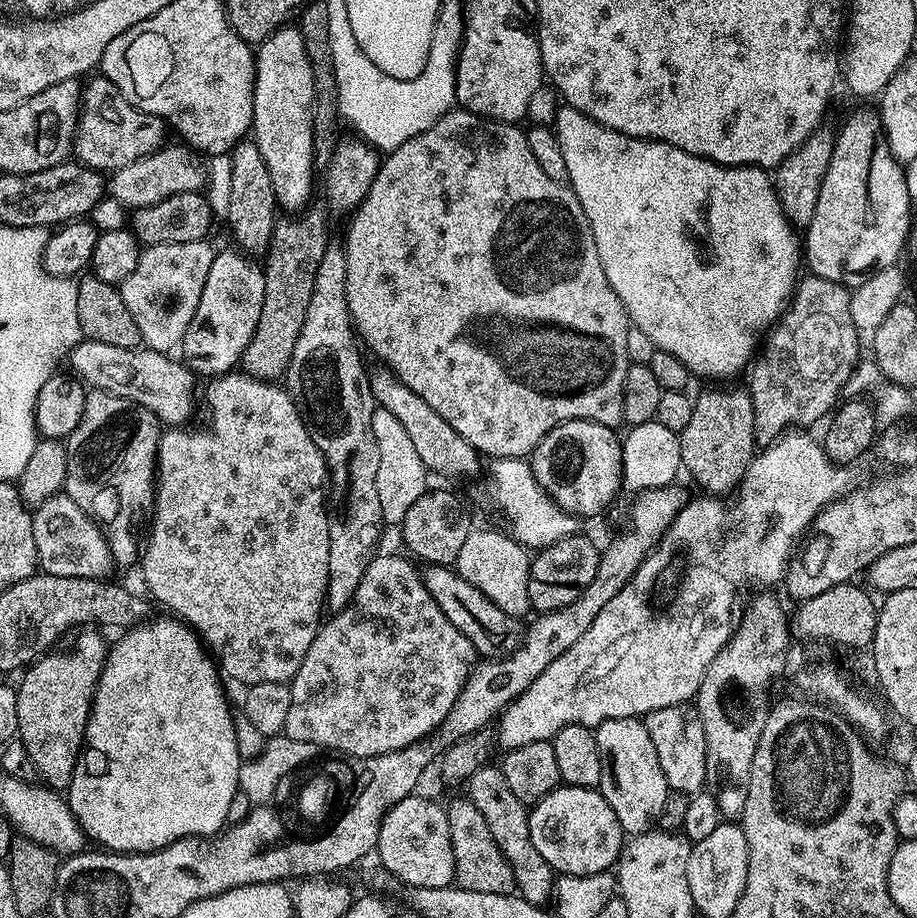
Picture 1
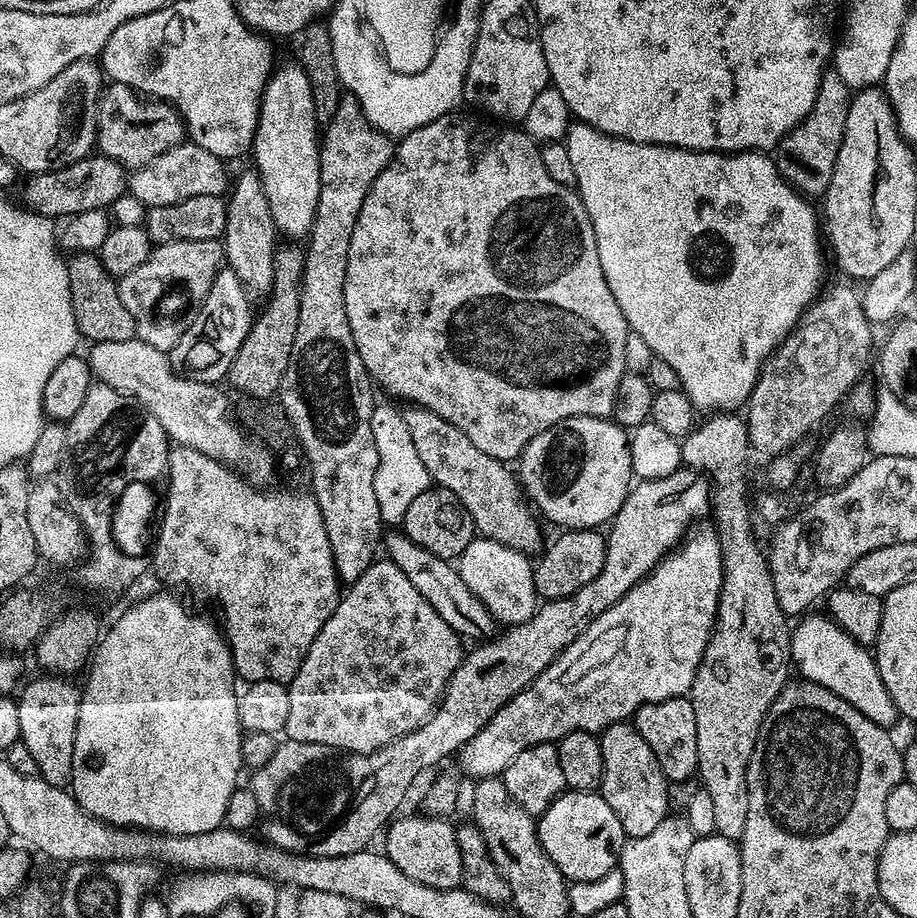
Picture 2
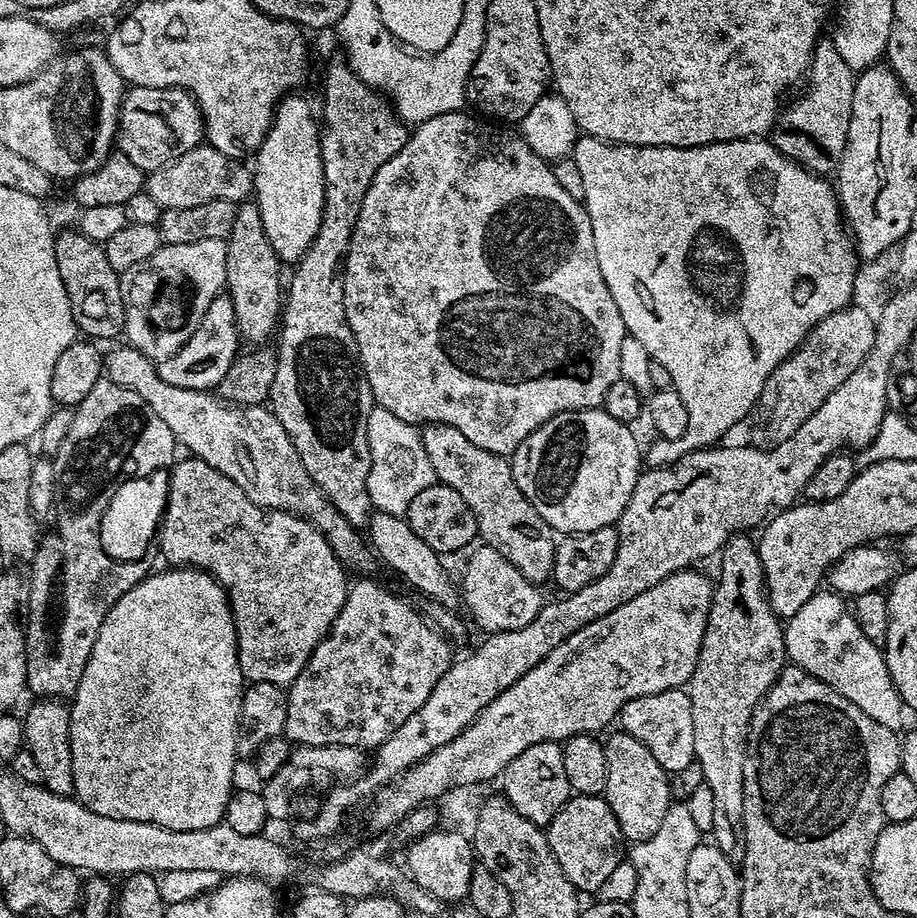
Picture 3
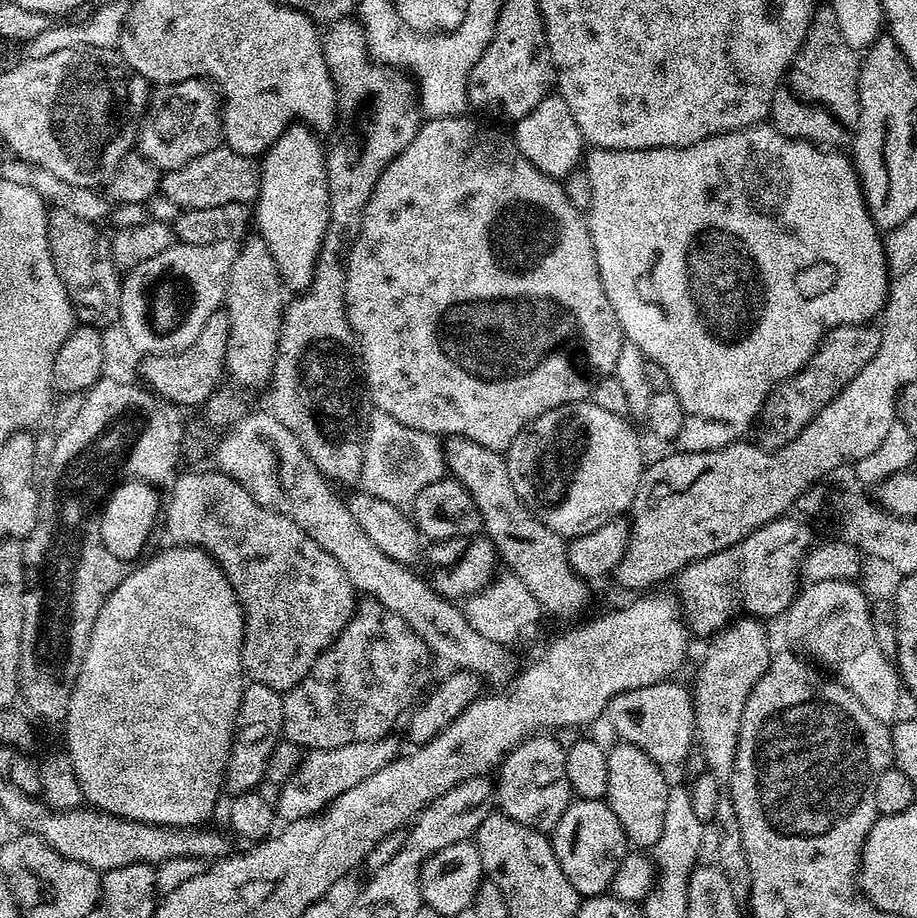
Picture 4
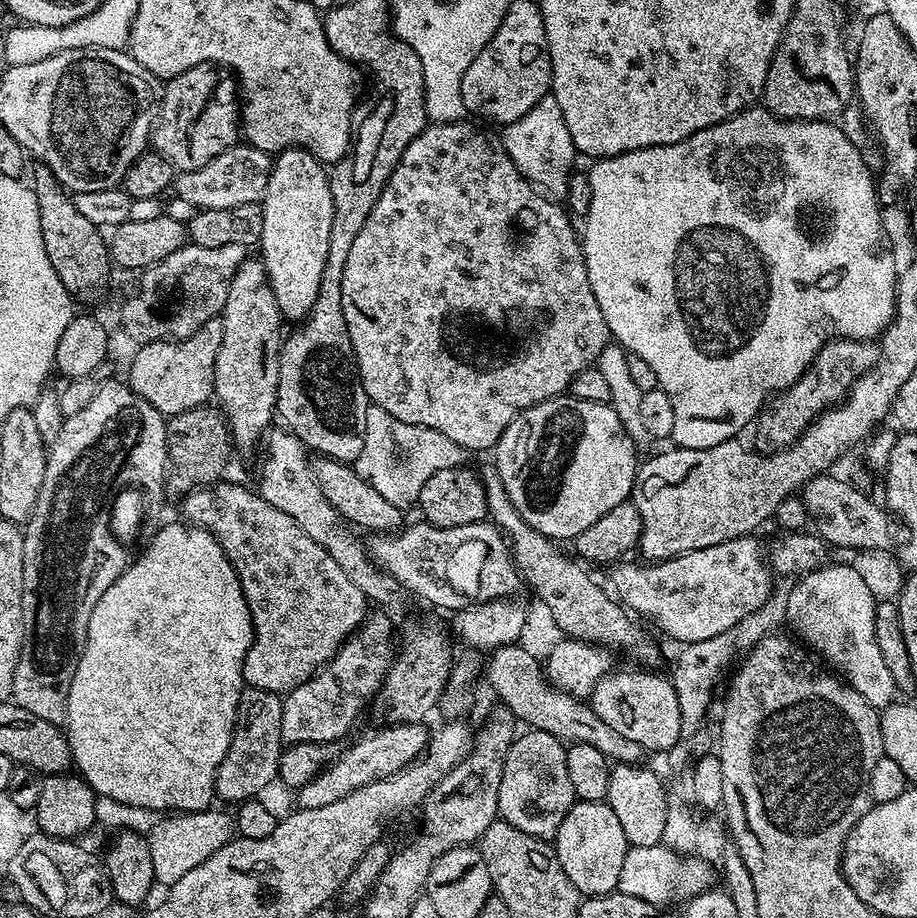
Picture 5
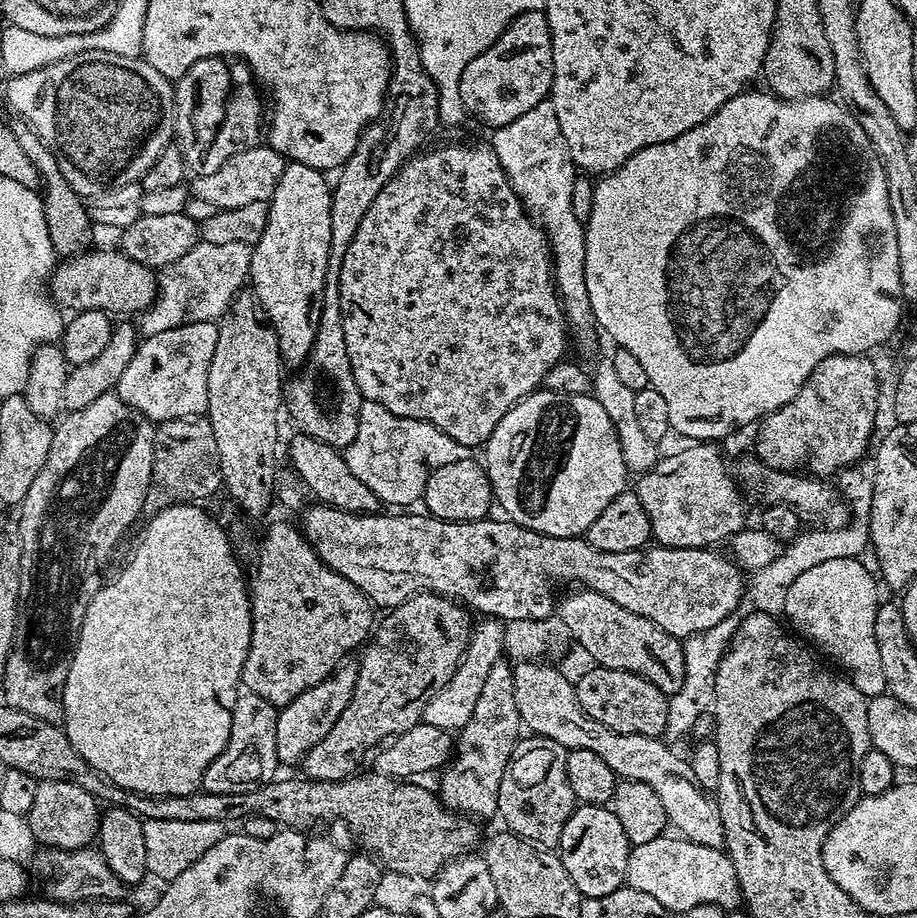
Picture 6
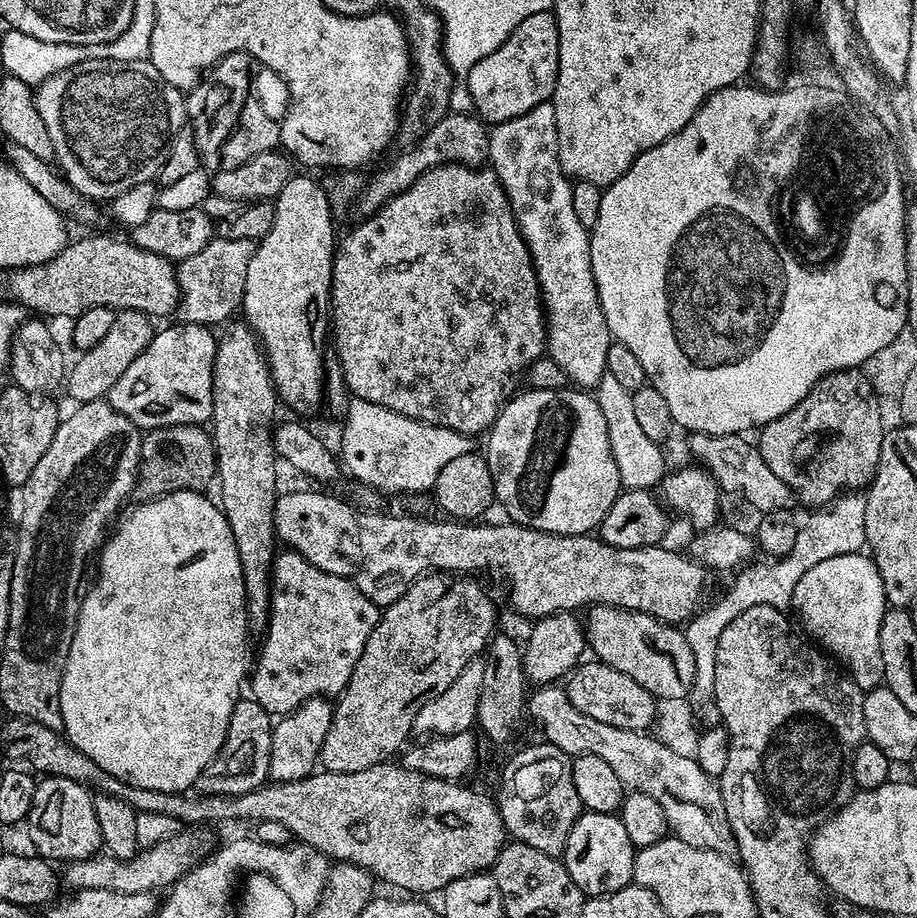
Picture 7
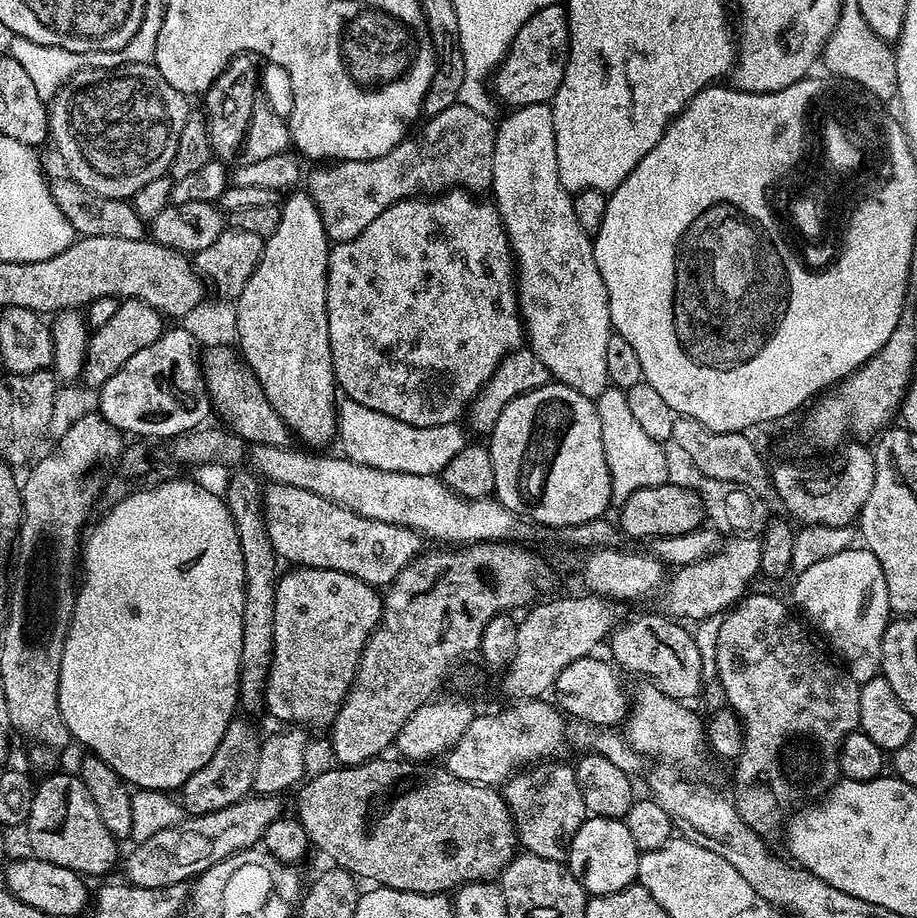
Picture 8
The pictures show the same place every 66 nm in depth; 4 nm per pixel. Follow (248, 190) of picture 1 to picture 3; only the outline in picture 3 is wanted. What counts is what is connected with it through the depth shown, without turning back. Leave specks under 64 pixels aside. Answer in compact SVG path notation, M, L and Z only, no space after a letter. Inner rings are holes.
M244 202L236 209L232 232L228 238L226 258L226 295L234 302L234 316L240 331L241 341L248 340L252 346L263 345L268 335L277 331L282 320L282 284L280 288L280 268L282 261L276 255L270 238L262 226L260 208L254 202Z

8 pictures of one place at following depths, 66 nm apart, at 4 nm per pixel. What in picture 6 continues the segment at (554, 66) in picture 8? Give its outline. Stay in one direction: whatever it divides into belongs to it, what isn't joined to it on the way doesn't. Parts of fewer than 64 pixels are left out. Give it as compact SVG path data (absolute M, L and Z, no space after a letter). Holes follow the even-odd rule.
M543 11L523 12L506 26L504 33L462 70L462 102L469 117L477 116L495 130L522 118L538 102L549 99L554 78L554 54L550 26Z

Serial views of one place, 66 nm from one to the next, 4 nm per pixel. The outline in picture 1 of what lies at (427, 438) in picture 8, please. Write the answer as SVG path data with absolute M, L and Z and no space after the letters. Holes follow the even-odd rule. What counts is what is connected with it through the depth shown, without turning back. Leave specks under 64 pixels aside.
M378 406L372 412L371 429L374 430L374 438L378 444L377 493L383 520L385 525L398 526L404 520L410 506L427 491L428 472L414 445L411 444L406 430L403 429L402 422L395 418L394 414Z

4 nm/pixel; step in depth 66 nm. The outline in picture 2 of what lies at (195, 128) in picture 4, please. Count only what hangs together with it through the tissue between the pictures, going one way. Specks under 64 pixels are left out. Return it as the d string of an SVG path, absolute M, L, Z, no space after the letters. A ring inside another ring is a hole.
M115 82L103 89L96 115L96 148L99 155L109 156L135 170L154 162L159 155L166 154L186 140L186 129L180 111L163 100L141 98L133 88ZM140 124L144 127L144 137L139 140Z

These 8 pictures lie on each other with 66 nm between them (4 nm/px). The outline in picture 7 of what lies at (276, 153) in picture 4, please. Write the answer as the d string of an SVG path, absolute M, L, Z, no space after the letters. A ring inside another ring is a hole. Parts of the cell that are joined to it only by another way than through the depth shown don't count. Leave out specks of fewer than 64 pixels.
M292 174L283 186L282 192L274 199L274 224L270 232L265 237L259 239L256 244L256 252L250 258L250 266L246 270L246 286L244 287L244 303L242 305L243 319L260 339L260 346L264 350L264 357L268 360L268 369L272 371L272 385L276 388L276 394L281 405L289 404L296 412L316 412L321 411L324 404L324 374L326 371L326 355L324 356L324 339L330 336L330 301L332 299L332 257L334 249L338 244L338 236L332 233L332 219L334 213L325 185L319 184L316 180L311 180L308 176L298 176Z

